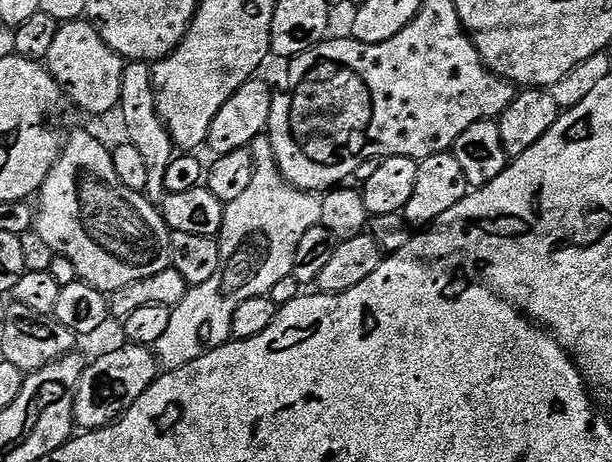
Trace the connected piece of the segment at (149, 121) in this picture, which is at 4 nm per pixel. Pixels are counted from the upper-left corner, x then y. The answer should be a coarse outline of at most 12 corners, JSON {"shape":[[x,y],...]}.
{"shape":[[124,66],[119,113],[159,203],[178,148],[156,106],[151,68]]}

